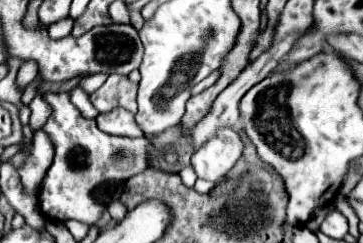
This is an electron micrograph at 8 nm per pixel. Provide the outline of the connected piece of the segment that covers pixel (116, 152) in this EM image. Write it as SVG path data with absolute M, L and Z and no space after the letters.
M47 93L45 99L53 107L53 113L43 125L43 129L49 133L53 141L55 159L39 191L39 207L43 205L41 213L47 219L57 219L57 221L77 219L93 227L107 209L107 203L101 197L97 197L97 187L123 183L129 177L143 173L149 167L147 165L149 139L115 137L103 133L93 119L85 119L77 111L77 107L69 101L69 93Z

